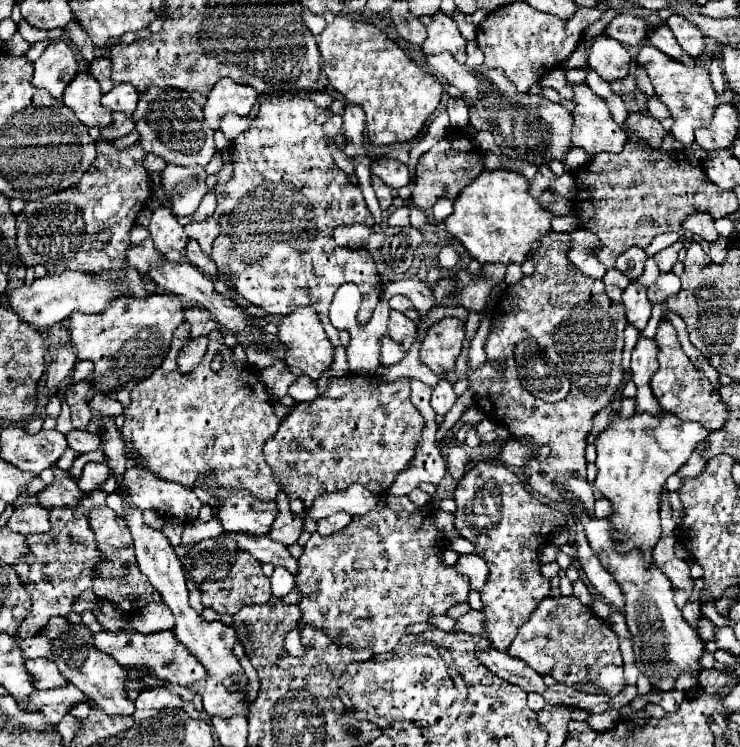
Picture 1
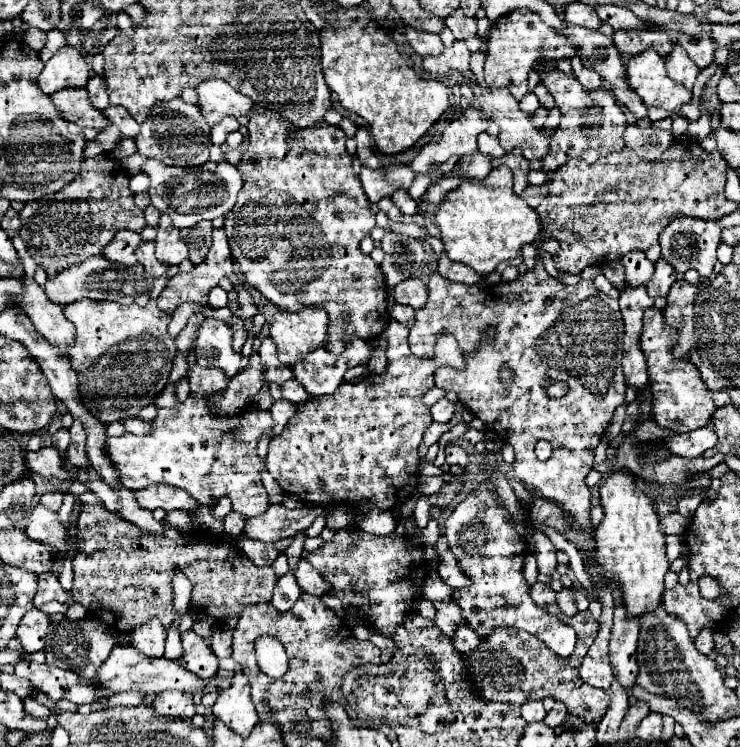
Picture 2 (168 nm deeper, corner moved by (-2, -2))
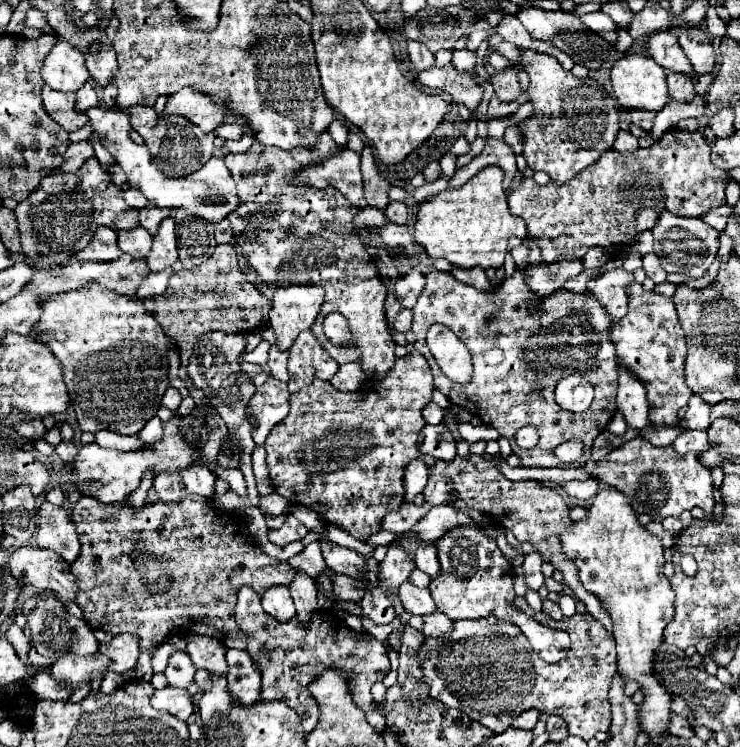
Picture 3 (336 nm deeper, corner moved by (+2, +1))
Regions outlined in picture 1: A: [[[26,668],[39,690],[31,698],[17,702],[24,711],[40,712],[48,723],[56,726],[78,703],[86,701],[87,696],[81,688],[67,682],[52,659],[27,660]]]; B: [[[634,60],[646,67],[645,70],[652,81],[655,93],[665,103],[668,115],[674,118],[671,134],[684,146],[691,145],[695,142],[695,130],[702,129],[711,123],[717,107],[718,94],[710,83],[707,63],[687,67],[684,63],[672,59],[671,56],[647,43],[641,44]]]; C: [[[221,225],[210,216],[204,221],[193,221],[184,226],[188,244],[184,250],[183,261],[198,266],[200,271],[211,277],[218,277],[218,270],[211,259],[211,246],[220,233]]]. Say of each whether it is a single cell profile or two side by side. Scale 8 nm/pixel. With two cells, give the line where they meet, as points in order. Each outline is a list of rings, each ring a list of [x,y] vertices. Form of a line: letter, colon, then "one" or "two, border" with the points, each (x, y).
A: two, border (67, 683), (63, 686), (39, 690)
B: one
C: two, border (189, 239), (193, 238), (210, 256)

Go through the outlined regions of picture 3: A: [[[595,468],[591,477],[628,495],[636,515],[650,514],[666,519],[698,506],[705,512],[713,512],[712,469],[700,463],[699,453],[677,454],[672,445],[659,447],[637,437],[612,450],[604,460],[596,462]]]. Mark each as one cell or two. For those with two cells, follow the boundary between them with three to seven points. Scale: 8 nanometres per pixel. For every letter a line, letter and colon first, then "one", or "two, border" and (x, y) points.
A: one

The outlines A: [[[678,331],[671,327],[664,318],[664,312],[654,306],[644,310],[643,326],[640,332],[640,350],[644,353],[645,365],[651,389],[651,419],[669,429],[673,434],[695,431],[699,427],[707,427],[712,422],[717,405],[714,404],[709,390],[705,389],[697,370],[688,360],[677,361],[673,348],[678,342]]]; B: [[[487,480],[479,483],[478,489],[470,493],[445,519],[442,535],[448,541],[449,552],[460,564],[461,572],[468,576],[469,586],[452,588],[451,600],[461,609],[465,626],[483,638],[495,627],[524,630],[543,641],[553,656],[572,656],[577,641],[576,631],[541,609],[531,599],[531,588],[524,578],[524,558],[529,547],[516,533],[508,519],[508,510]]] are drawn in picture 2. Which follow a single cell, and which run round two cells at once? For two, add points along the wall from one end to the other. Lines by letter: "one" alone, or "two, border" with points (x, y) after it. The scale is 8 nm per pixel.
A: one
B: one

